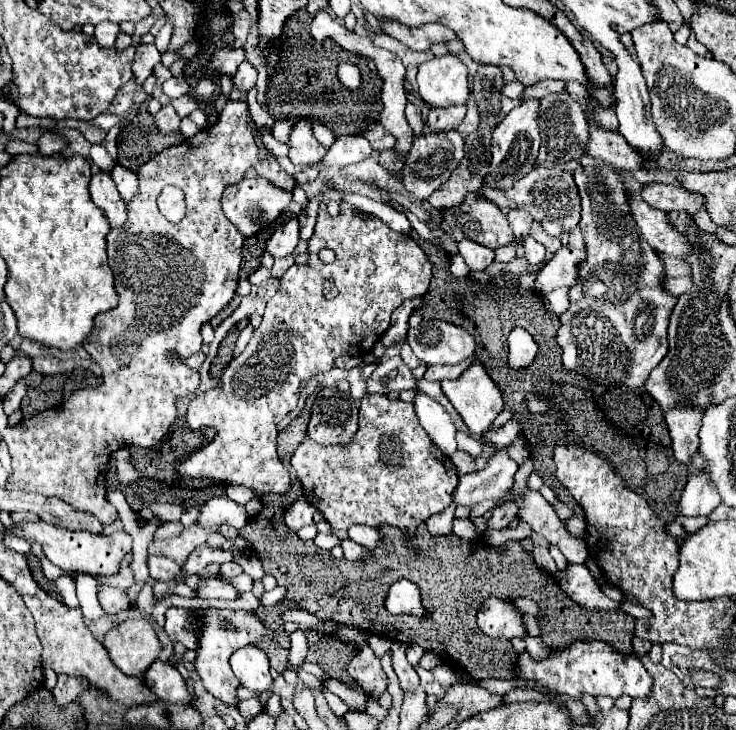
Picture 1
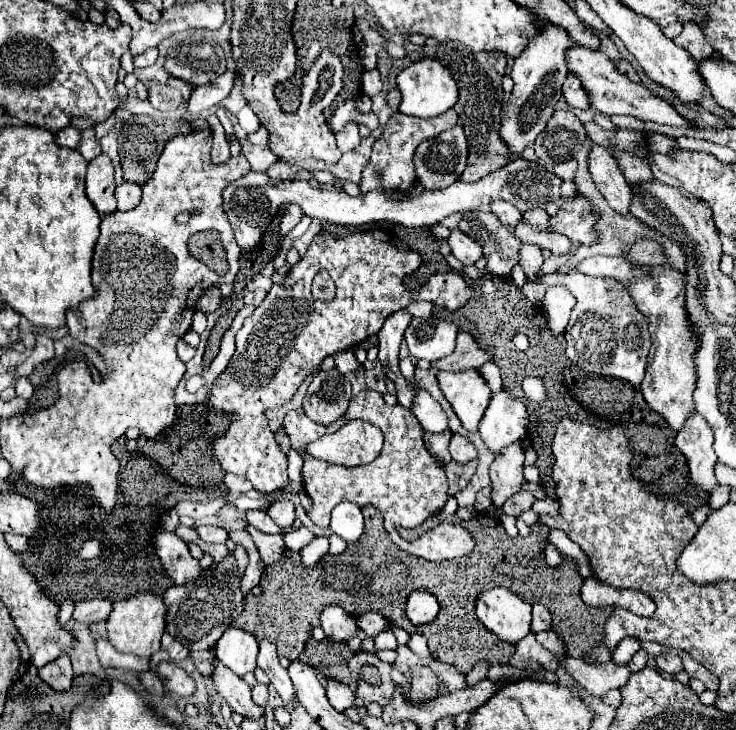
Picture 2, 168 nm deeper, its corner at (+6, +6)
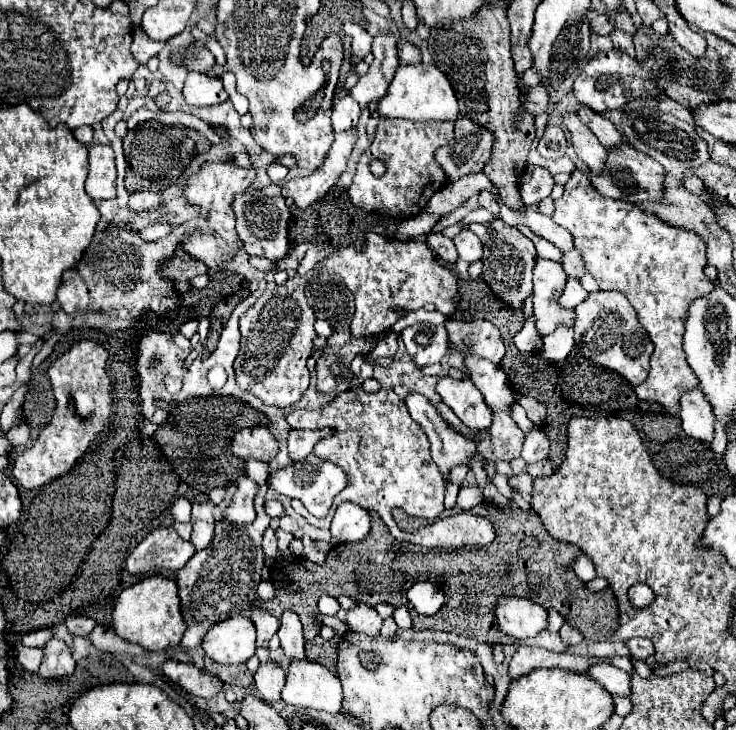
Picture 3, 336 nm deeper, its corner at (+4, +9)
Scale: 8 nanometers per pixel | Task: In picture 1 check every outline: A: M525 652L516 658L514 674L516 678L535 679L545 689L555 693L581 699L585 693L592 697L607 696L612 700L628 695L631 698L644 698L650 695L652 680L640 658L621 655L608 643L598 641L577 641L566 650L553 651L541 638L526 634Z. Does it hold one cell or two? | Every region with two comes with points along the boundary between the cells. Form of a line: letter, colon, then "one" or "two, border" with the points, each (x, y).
A: two, border (551, 650), (550, 654), (543, 659), (536, 659), (525, 652)

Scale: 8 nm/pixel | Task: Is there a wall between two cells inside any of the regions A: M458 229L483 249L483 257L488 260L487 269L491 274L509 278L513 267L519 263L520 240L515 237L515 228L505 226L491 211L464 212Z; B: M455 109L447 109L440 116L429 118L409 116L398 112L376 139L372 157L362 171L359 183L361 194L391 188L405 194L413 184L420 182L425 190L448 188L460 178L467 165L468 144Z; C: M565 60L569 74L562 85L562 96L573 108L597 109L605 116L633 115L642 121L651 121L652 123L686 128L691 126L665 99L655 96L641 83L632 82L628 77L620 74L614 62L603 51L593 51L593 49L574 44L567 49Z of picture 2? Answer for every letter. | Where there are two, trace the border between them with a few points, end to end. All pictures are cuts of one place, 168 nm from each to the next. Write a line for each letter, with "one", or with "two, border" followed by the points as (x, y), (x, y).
A: one
B: two, border (458, 123), (436, 136), (423, 140), (417, 146), (412, 158), (417, 181)
C: two, border (569, 73), (571, 72), (576, 77), (584, 89), (590, 107)

